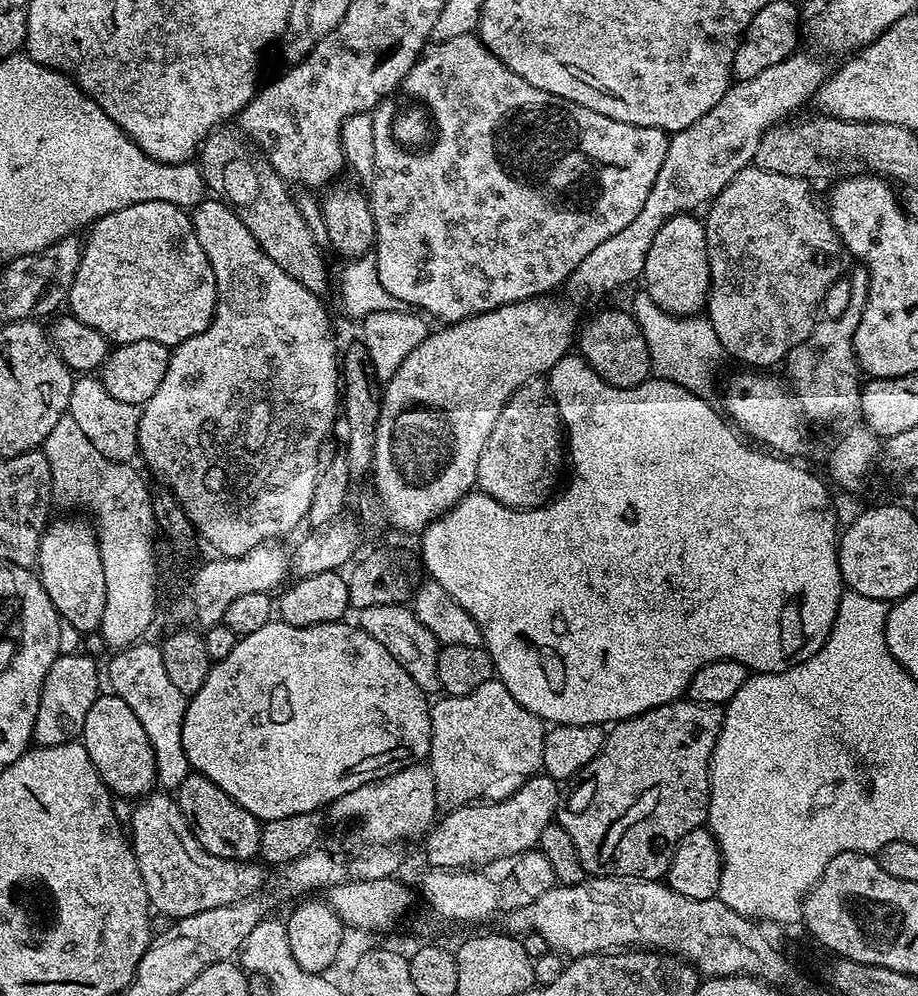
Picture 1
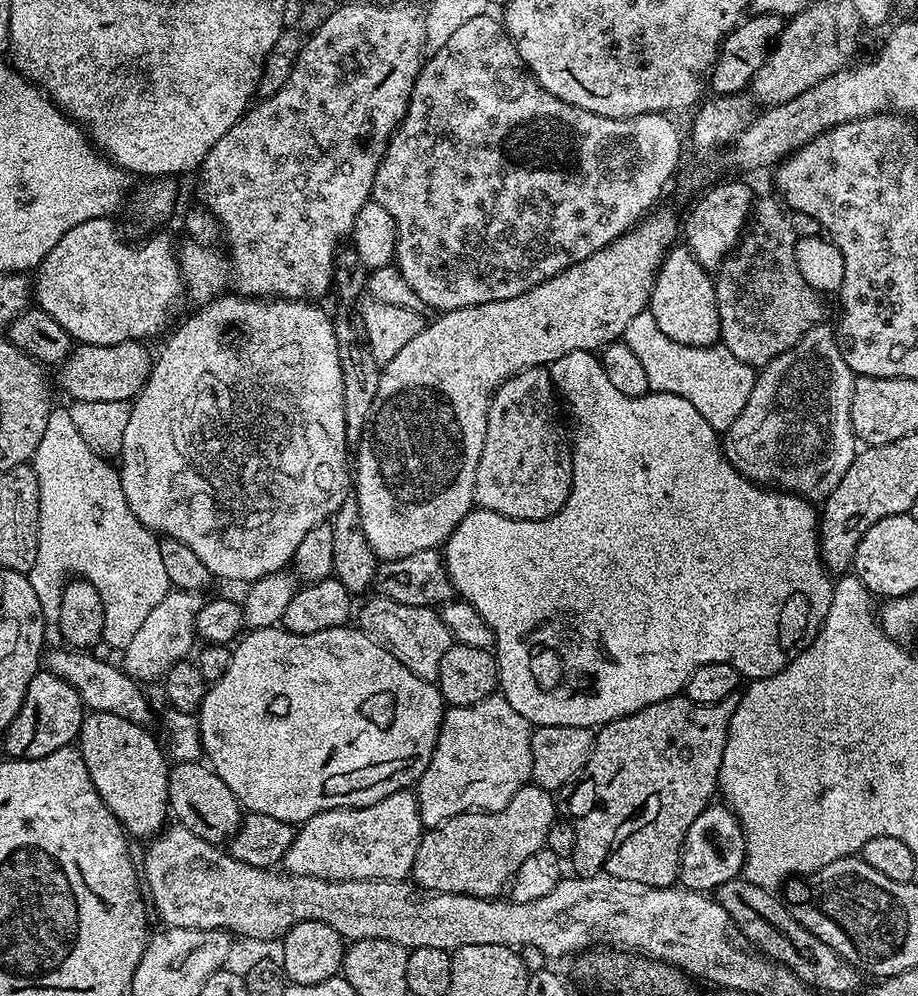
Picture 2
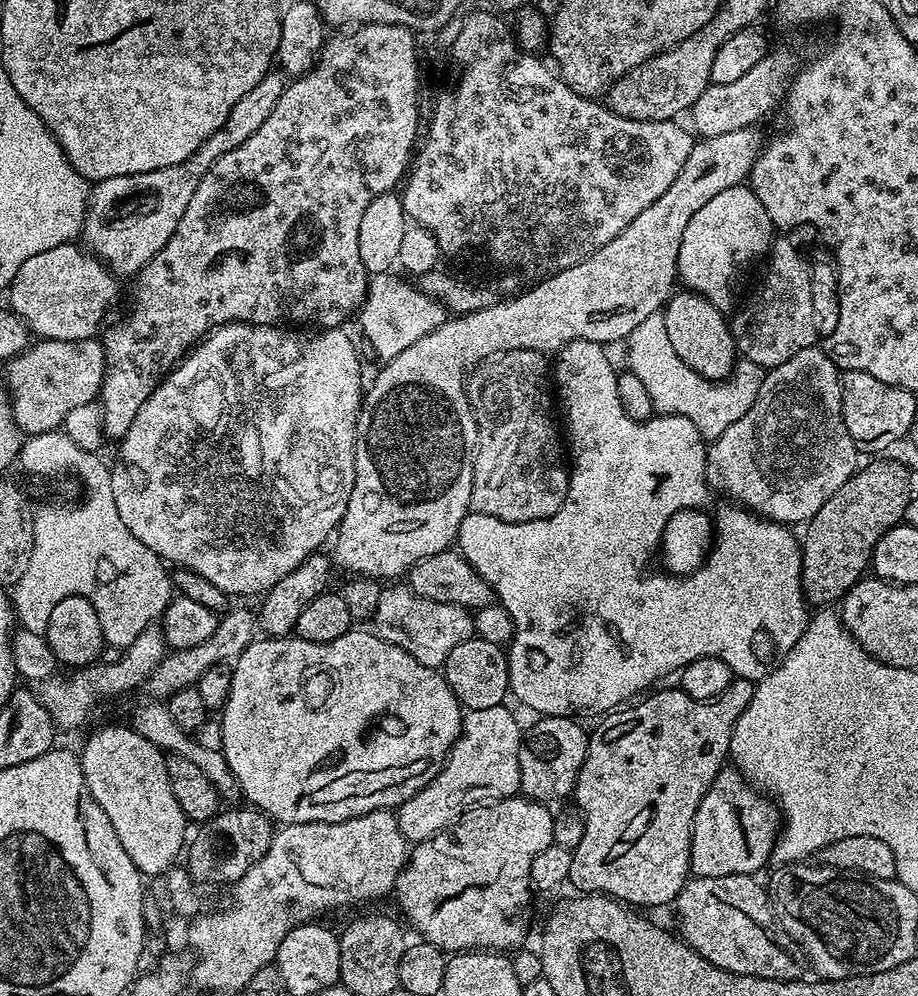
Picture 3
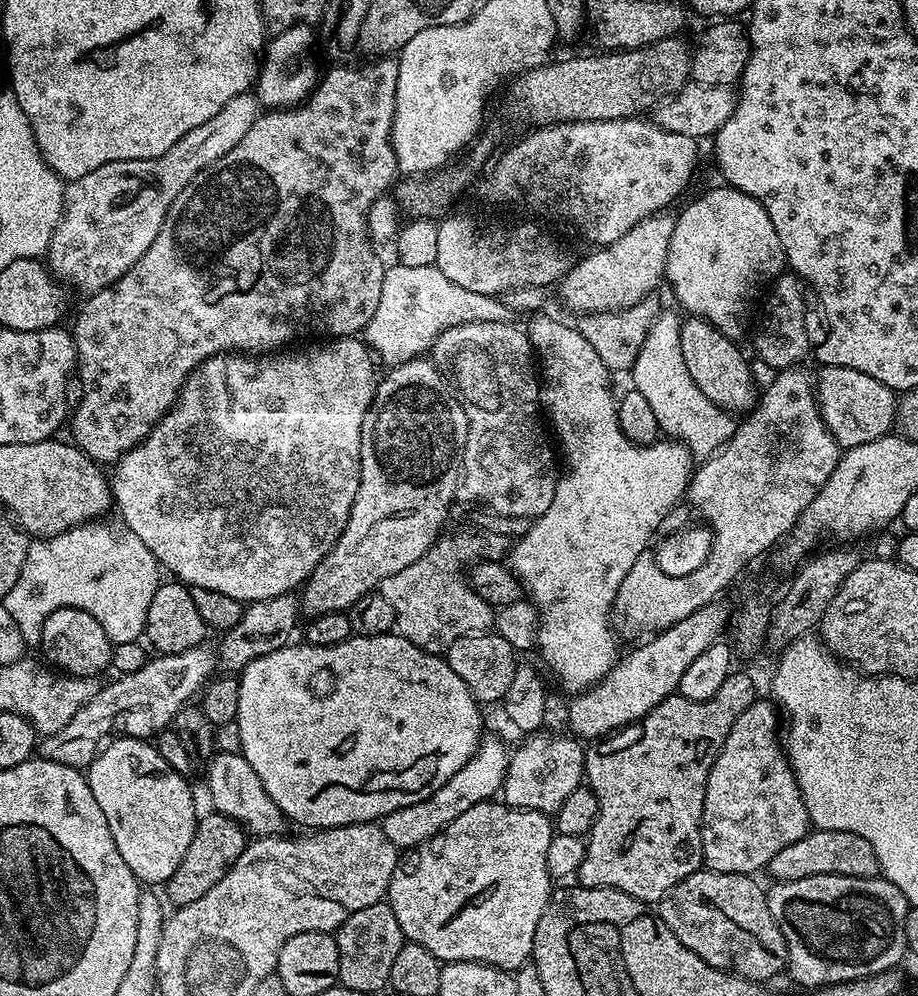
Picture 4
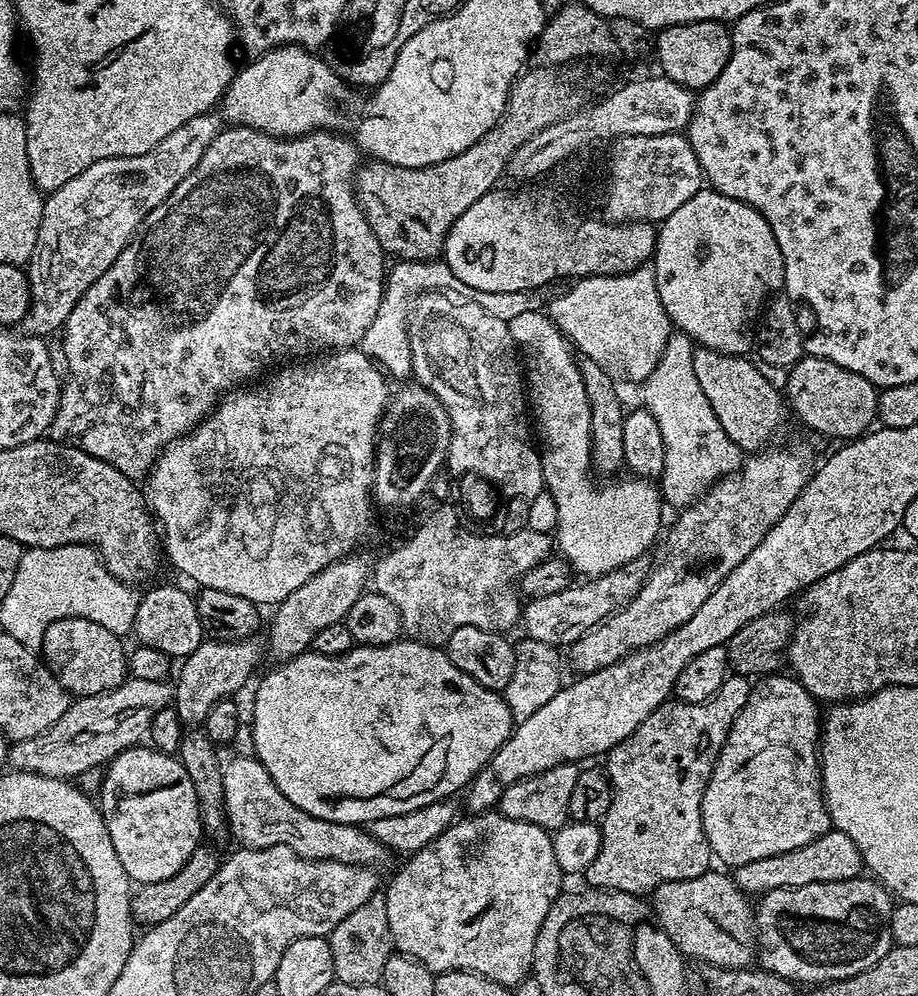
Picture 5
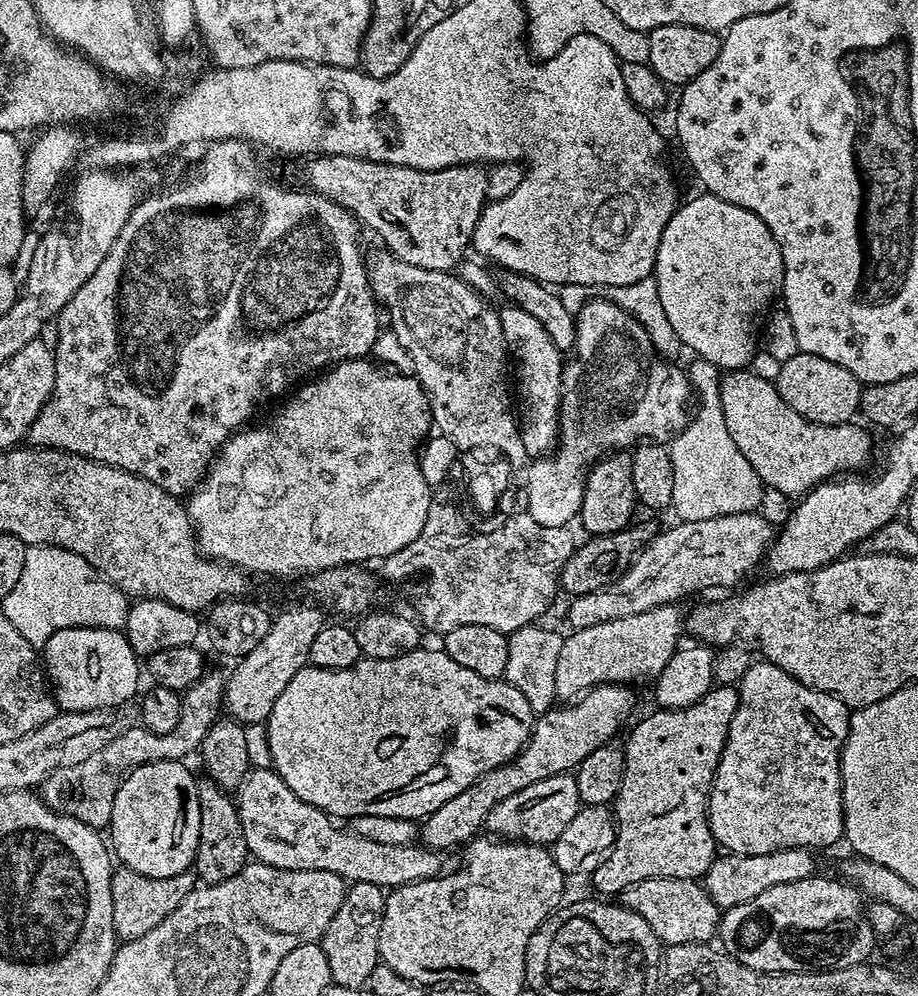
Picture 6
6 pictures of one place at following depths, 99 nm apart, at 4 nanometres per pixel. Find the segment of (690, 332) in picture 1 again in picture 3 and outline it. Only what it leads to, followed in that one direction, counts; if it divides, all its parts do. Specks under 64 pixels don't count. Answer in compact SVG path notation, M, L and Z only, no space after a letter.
M657 314L646 318L646 322L634 326L627 338L628 347L627 371L638 374L638 378L646 386L652 399L652 407L657 413L665 416L681 416L690 418L694 426L698 426L705 441L715 442L750 406L754 406L754 398L758 398L758 390L762 390L762 382L766 369L743 358L737 359L735 368L727 380L719 382L707 380L702 374L690 370L666 334L666 322L663 315Z

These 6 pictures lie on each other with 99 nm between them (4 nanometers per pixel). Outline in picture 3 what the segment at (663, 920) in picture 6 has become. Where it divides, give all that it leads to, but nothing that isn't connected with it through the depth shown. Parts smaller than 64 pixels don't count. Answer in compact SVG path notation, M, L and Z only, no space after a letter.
M692 876L676 895L674 909L680 919L679 933L684 943L689 944L706 962L739 976L774 978L775 980L798 980L805 975L806 957L798 945L792 943L790 934L780 925L772 907L772 898L763 883L751 876L719 876L706 878Z

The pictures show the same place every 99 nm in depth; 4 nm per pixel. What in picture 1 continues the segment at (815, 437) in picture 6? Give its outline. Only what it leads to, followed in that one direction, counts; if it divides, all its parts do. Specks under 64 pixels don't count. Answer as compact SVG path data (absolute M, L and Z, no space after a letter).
M692 214L672 216L650 242L642 273L642 288L662 310L675 316L694 316L705 311L710 286L710 262L704 226Z

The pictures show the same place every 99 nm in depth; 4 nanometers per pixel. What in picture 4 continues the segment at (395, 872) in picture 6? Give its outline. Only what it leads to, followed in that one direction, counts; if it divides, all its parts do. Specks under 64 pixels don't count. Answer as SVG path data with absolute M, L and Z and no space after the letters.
M217 751L207 761L208 767L208 796L212 799L211 807L228 816L234 823L239 824L245 833L253 837L279 836L285 831L286 818L278 806L274 806L274 800L266 794L266 788L262 786L262 780L258 774L254 774L254 768L246 758L236 753L224 753Z

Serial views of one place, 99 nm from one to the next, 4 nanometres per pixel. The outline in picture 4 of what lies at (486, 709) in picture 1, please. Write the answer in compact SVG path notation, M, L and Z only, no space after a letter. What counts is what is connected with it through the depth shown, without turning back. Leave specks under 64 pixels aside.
M481 739L480 746L470 758L470 762L466 762L466 766L462 766L462 770L458 770L458 774L451 776L446 782L446 786L434 790L434 794L430 794L430 798L426 798L422 802L414 802L414 806L394 810L389 816L383 817L382 827L386 838L390 838L390 842L394 842L397 850L413 848L434 838L434 834L438 834L450 822L454 822L454 818L458 818L458 814L466 814L466 810L470 810L470 806L478 806L491 801L495 797L492 795L495 792L497 795L503 789L509 755L509 749L507 747L504 749L502 741Z

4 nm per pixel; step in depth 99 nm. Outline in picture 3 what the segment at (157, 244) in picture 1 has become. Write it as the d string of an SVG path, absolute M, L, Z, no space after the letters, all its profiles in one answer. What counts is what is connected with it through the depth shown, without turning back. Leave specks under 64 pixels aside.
M69 242L54 246L54 250L42 250L42 254L34 254L34 258L26 258L7 290L6 304L28 323L33 337L91 340L109 319L108 311L116 300L116 284L117 277L100 257L92 255L79 243Z

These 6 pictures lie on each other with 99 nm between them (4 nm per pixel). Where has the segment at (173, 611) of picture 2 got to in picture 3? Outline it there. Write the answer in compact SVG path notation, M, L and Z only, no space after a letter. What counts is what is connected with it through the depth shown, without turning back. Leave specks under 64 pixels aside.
M151 626L142 630L132 645L123 649L120 659L113 665L104 665L99 662L87 664L84 668L75 669L71 673L72 680L53 678L43 681L39 685L38 695L42 706L52 715L57 729L76 728L92 712L92 707L106 696L116 696L128 692L131 688L145 685L154 674L156 667L163 662L166 655L164 633L159 627Z

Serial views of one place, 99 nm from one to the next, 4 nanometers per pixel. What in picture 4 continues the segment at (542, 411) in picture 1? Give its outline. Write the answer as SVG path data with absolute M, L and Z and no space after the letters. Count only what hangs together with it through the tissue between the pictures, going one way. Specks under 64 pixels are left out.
M470 322L469 324L464 325L456 325L453 328L445 328L443 332L440 333L439 336L433 340L430 347L430 359L433 364L436 365L437 368L440 369L441 373L446 374L447 379L449 381L456 380L456 384L454 383L455 391L458 393L458 399L461 404L464 405L464 413L466 414L466 418L468 419L468 429L466 430L466 442L464 443L464 447L460 453L460 470L462 473L462 483L456 488L456 500L462 502L462 500L469 500L472 504L485 504L486 507L489 508L492 512L497 512L500 516L509 516L512 520L524 520L523 522L531 521L533 518L541 516L542 514L546 514L546 510L550 510L550 502L554 502L554 490L556 489L556 482L558 479L558 468L556 472L556 464L552 461L552 444L553 441L550 439L548 441L548 436L544 433L544 428L540 425L540 416L542 420L542 405L540 403L540 389L542 387L541 377L538 375L538 360L534 355L534 349L530 341L528 341L528 333L525 331L523 327L515 328L515 323L506 323L502 322Z

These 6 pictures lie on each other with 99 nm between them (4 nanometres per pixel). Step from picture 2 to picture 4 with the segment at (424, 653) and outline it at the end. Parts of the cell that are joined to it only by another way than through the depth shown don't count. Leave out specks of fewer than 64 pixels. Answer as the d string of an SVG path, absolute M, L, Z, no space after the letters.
M468 532L448 535L441 535L429 552L422 554L422 558L410 562L404 570L398 570L398 574L390 574L390 578L383 580L378 589L386 602L394 606L398 635L414 642L414 646L422 650L437 654L447 653L449 644L458 638L477 636L493 627L493 606L474 594L464 571L484 560L499 561L500 555L503 552L505 555L510 548L510 540L496 532L489 536L471 536Z

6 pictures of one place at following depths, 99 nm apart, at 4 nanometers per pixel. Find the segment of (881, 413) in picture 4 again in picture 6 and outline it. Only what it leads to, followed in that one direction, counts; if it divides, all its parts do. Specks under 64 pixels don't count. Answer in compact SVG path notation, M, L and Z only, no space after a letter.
M801 351L794 358L783 361L774 383L786 406L790 406L790 410L798 410L802 418L815 424L847 424L859 413L860 380L854 378L850 370L842 370L842 366L834 366L834 362L818 358L818 354Z

